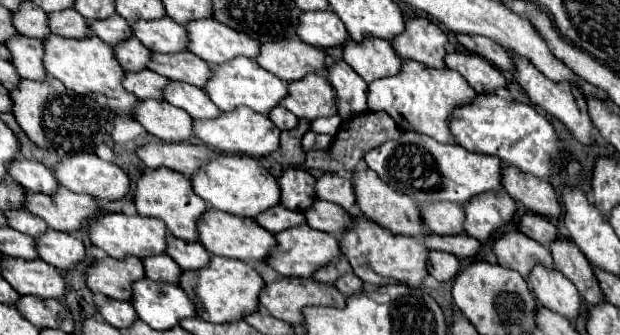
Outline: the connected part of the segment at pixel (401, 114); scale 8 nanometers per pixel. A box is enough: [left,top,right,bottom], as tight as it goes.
[368,60,476,142]

